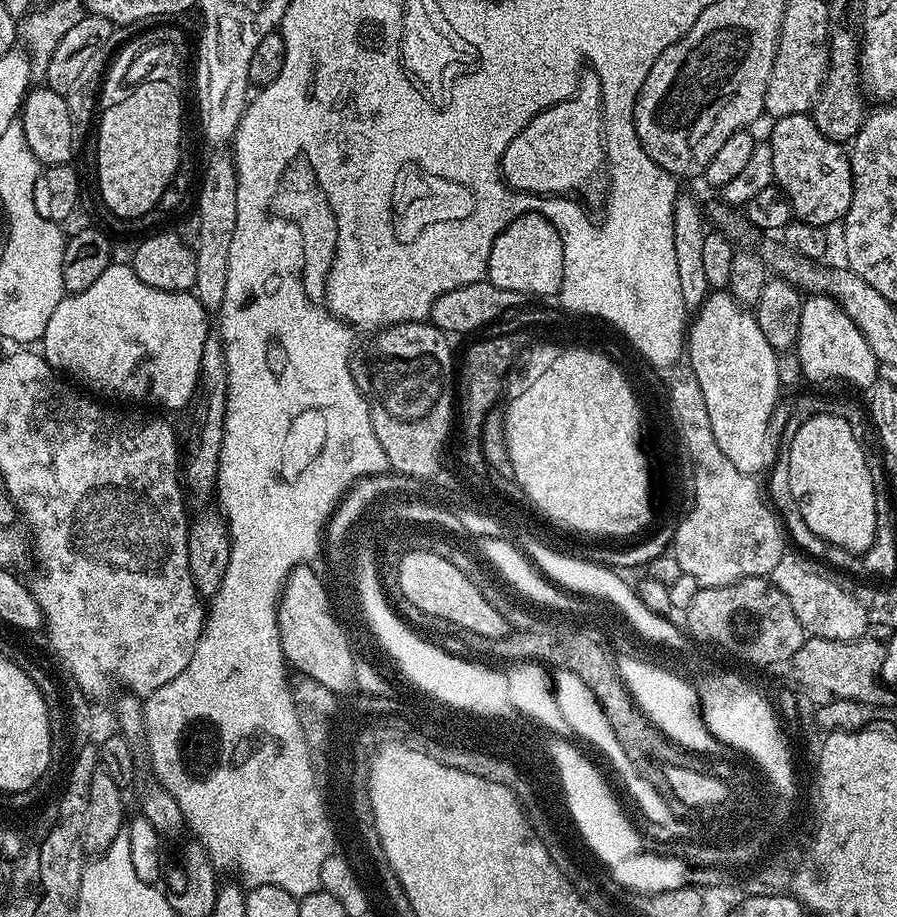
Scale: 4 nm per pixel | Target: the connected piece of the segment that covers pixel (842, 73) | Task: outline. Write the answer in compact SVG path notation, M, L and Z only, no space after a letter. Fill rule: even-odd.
M833 27L828 34L828 72L824 75L824 84L810 115L818 130L826 134L826 138L837 142L851 142L856 139L858 130L864 124L865 93L862 91L858 61L860 58L860 40L848 28Z

